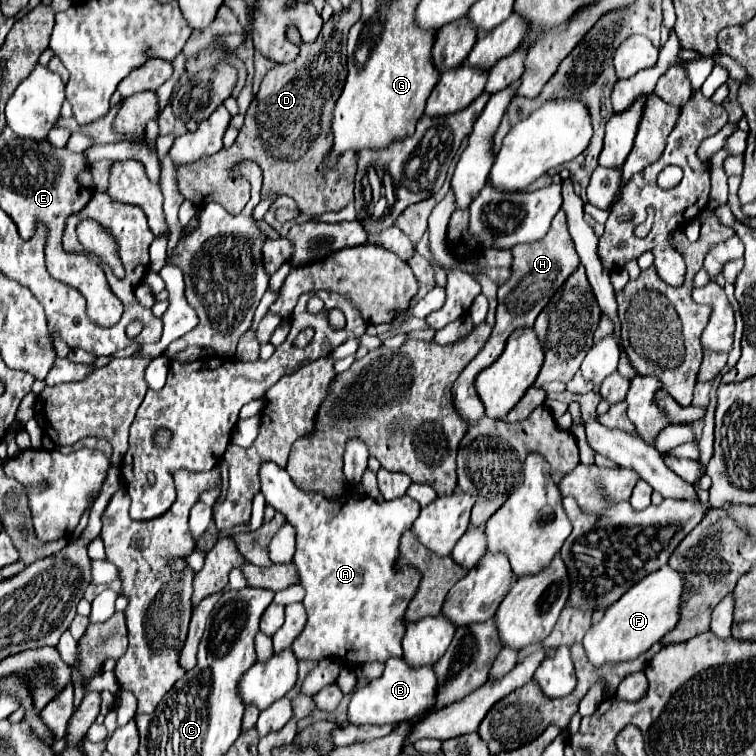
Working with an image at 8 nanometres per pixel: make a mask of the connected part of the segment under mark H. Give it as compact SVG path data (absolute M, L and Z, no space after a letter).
M562 210L556 214L556 218L552 220L550 232L534 244L518 244L512 248L512 276L508 282L504 282L498 288L498 310L496 310L496 326L486 342L486 346L478 352L478 356L462 370L462 374L458 376L458 380L452 386L452 398L454 398L454 408L456 412L468 422L474 424L482 418L482 402L474 390L474 378L480 370L484 370L486 366L490 366L490 362L494 362L494 358L498 358L498 354L502 354L508 336L518 330L518 328L526 328L526 326L534 326L536 316L542 312L542 308L550 302L550 298L554 296L554 292L568 280L568 276L574 274L574 270L580 264L574 240L570 238L568 226L566 226L566 216L562 214Z

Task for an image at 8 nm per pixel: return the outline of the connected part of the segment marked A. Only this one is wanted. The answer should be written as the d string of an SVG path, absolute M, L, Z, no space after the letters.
M266 460L260 464L260 484L266 502L276 510L284 512L288 522L296 526L298 546L292 564L298 570L298 580L306 590L304 606L308 612L308 622L302 634L292 644L292 652L302 660L322 660L322 658L342 658L350 660L352 666L362 662L384 662L386 658L402 654L402 612L406 602L410 602L414 590L418 588L420 574L414 568L394 570L394 558L398 556L398 538L408 530L414 518L420 514L420 504L408 496L396 500L376 502L370 496L354 498L350 490L338 500L326 500L322 494L308 494L292 484L292 478L276 462Z

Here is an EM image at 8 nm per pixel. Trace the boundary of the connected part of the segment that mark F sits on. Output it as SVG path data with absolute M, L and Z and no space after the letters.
M662 566L660 570L642 578L604 612L600 622L588 628L582 640L588 662L596 668L602 668L604 664L618 664L644 654L652 644L656 644L664 634L668 634L672 626L676 626L680 612L680 596L682 578L670 566Z

